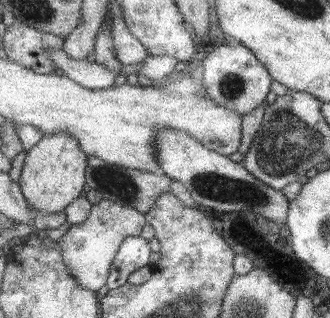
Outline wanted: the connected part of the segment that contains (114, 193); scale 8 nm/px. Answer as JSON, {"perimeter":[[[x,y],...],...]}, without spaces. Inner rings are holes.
{"perimeter":[[[89,156],[89,168],[87,171],[87,187],[89,191],[96,191],[101,194],[102,198],[111,200],[122,206],[132,206],[136,210],[140,210],[142,214],[147,212],[156,204],[158,196],[162,196],[162,192],[172,190],[172,177],[165,174],[150,173],[128,169],[116,164],[109,164],[96,156]]]}

